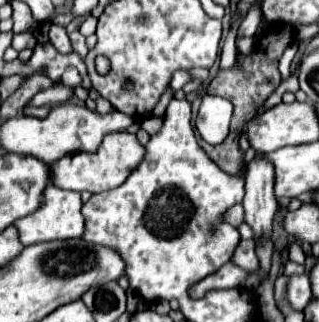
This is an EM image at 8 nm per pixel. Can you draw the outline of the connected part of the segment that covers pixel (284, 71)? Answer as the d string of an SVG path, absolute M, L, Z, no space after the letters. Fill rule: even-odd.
M296 41L284 51L278 65L282 79L287 79L291 75L290 66L297 51L298 43Z

